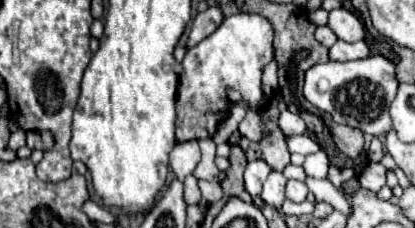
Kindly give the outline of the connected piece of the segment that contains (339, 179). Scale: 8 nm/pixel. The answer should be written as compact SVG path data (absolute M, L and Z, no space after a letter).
M330 166L330 172L328 172L328 180L336 186L336 188L340 188L340 184L344 182L344 180L348 180L348 178L354 178L356 176L356 172L354 170L350 170L350 168L336 168L336 166Z

